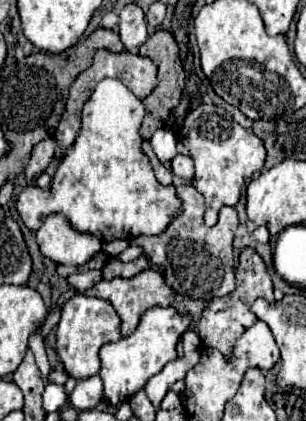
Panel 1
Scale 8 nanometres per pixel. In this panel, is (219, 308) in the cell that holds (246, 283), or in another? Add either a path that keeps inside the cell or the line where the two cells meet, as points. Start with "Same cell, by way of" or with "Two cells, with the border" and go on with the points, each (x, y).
Same cell, by way of (222, 305)

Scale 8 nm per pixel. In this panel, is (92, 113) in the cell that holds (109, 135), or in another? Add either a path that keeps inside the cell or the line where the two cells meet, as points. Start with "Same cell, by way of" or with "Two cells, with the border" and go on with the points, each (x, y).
Same cell, by way of (100, 124)

